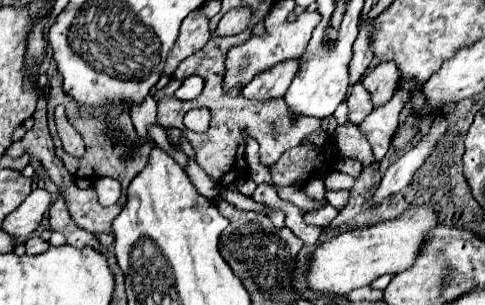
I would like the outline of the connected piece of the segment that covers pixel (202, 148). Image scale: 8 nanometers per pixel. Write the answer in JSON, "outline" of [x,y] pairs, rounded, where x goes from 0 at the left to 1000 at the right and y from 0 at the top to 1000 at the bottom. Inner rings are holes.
{"outline":[[[513,85],[505,105],[489,111],[489,118],[435,118],[435,131],[406,164],[398,184],[381,190],[359,236],[359,252],[379,262],[394,243],[410,243],[423,262],[423,289],[414,302],[410,321],[402,321],[398,334],[373,334],[361,328],[353,315],[332,321],[328,328],[328,400],[336,420],[344,413],[361,413],[373,420],[386,446],[386,459],[394,466],[398,492],[402,492],[402,518],[410,531],[410,544],[423,557],[423,570],[447,603],[447,610],[472,610],[489,590],[497,590],[509,570],[509,511],[505,511],[505,485],[509,485],[509,459],[522,452],[534,466],[534,511],[538,531],[546,544],[559,544],[571,518],[579,518],[579,505],[604,479],[612,479],[616,466],[625,466],[637,439],[645,439],[649,426],[662,420],[662,393],[645,387],[645,380],[604,380],[592,334],[584,321],[559,321],[559,328],[509,328],[497,302],[497,289],[476,289],[472,302],[464,295],[464,190],[472,157],[480,151],[497,151],[505,131],[513,131],[522,118],[522,85]],[[427,348],[435,361],[435,413],[427,433],[406,439],[381,420],[377,407],[377,380],[394,361],[394,354],[414,354]],[[563,420],[571,426],[571,452],[563,446]],[[489,498],[493,498],[493,531],[489,531]]]}

